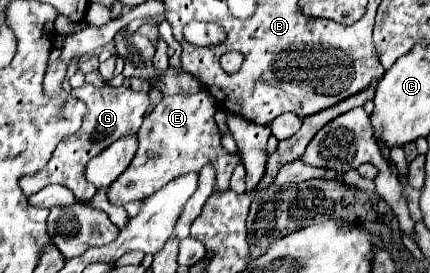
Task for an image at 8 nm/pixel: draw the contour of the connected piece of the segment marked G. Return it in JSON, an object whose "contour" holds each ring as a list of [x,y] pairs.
{"contour":[[[83,84],[81,88],[73,88],[73,96],[87,104],[87,114],[83,116],[83,124],[75,134],[63,138],[57,144],[51,160],[47,162],[47,166],[43,170],[35,172],[33,176],[23,176],[19,180],[21,190],[27,196],[39,192],[41,188],[45,188],[45,184],[47,186],[49,184],[61,184],[61,186],[67,186],[77,200],[89,200],[97,188],[85,180],[87,162],[91,158],[95,158],[99,152],[103,152],[103,148],[113,144],[115,140],[119,140],[121,136],[137,132],[143,124],[143,116],[145,116],[147,104],[149,104],[147,92],[137,92],[137,90],[127,88],[127,86],[95,88],[93,84]]]}

